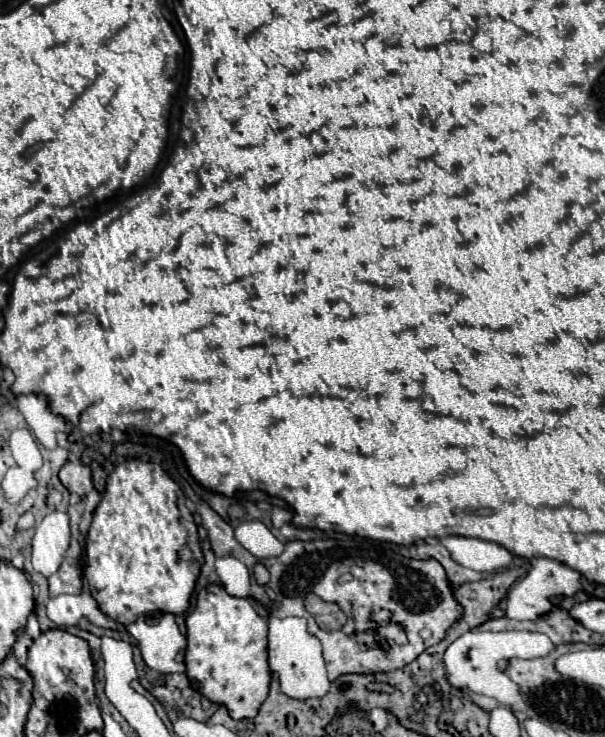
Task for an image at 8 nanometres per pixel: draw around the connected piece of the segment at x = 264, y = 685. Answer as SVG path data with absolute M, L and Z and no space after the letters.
M220 585L198 593L196 609L186 617L186 673L198 683L198 693L210 703L224 705L232 719L250 719L258 713L270 687L266 653L268 609L252 597L230 597Z

